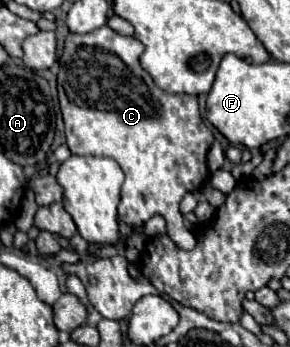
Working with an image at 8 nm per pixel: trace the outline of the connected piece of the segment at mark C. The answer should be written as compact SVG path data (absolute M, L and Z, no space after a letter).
M103 25L97 31L79 35L69 33L59 57L59 107L65 121L65 137L73 155L97 155L111 157L119 163L125 173L125 183L119 203L119 219L127 225L145 223L153 215L163 215L167 221L167 235L181 249L195 247L195 237L183 225L179 211L179 201L185 193L201 189L207 181L207 151L213 143L213 133L199 117L199 105L195 95L171 95L155 85L151 75L141 67L141 55L145 45L135 39L113 31L109 25Z

